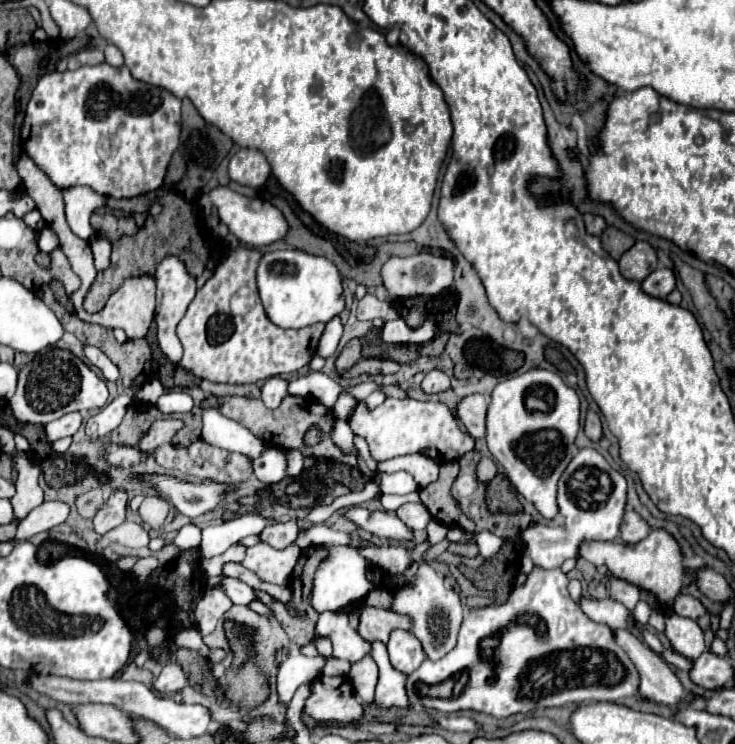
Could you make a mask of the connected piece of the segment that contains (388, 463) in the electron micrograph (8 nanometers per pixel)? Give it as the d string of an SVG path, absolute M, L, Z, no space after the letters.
M423 454L397 456L397 458L391 458L391 460L383 460L383 462L379 462L377 468L379 468L379 472L405 470L415 478L417 486L421 486L421 488L435 482L437 476L439 476L439 462L431 460L429 456L423 456Z

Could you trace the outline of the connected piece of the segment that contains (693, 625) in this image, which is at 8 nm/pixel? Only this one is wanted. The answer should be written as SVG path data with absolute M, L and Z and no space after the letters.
M671 612L665 616L665 624L667 624L665 636L679 654L683 654L689 660L697 660L705 652L703 630L695 620Z

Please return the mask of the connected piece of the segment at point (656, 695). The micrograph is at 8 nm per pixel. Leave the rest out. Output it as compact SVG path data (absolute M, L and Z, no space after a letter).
M627 628L613 630L613 636L639 672L639 694L651 702L675 708L685 696L685 686L667 662Z

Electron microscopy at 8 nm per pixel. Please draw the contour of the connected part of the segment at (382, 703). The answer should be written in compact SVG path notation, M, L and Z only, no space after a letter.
M383 642L371 644L371 656L379 666L379 680L375 688L375 704L379 708L407 708L407 694L405 694L405 680L407 676L397 672L387 656L387 646Z

